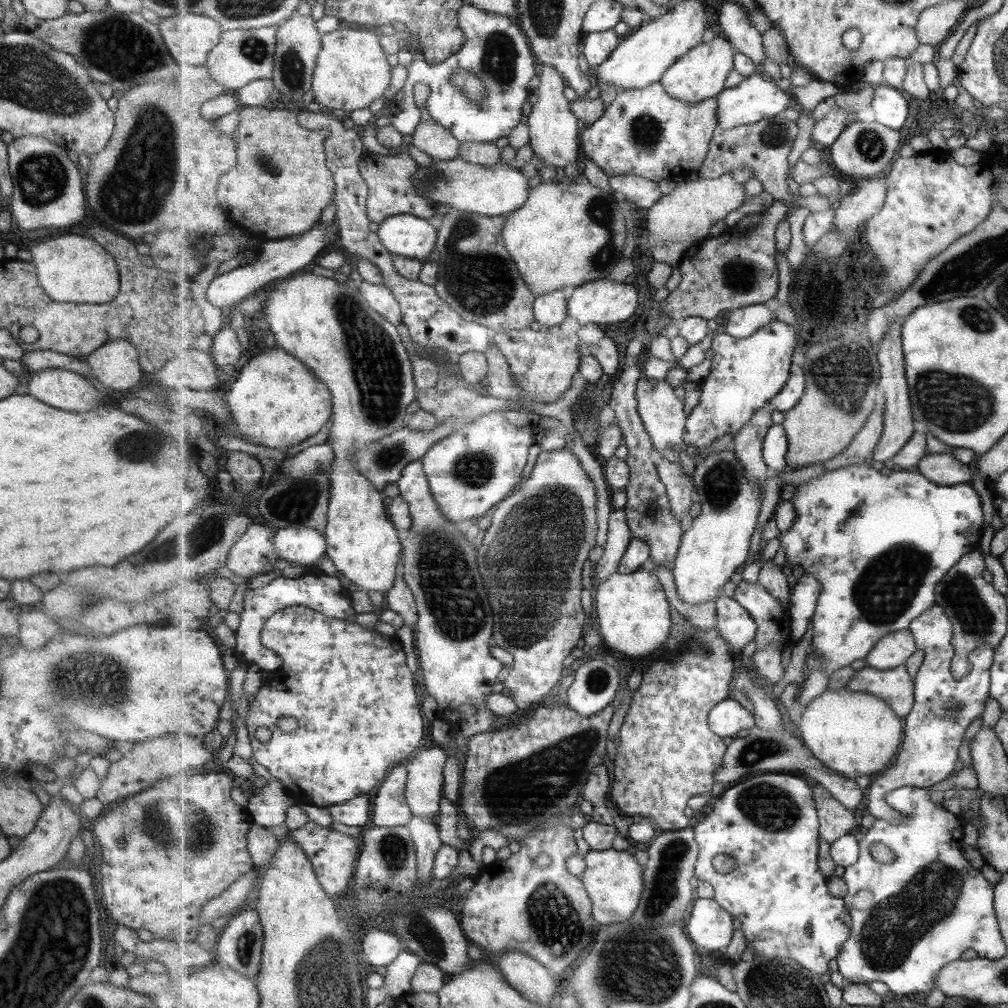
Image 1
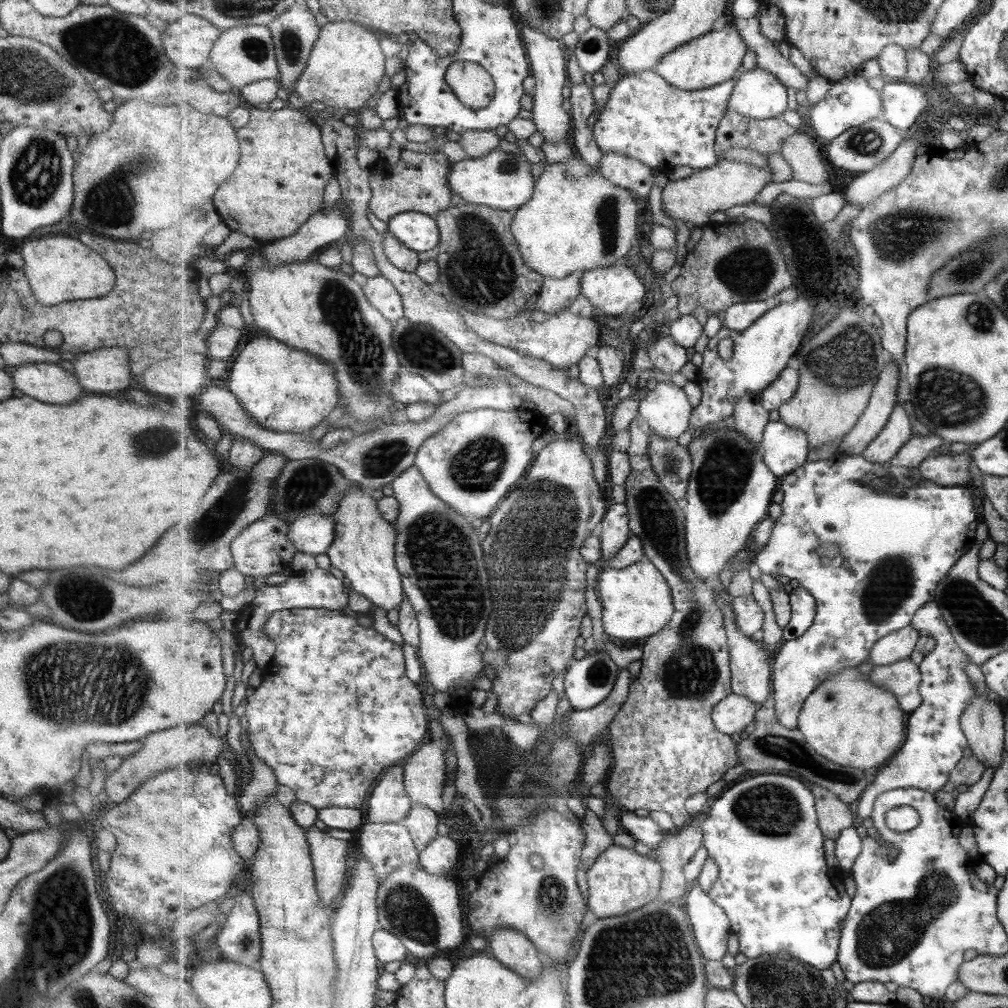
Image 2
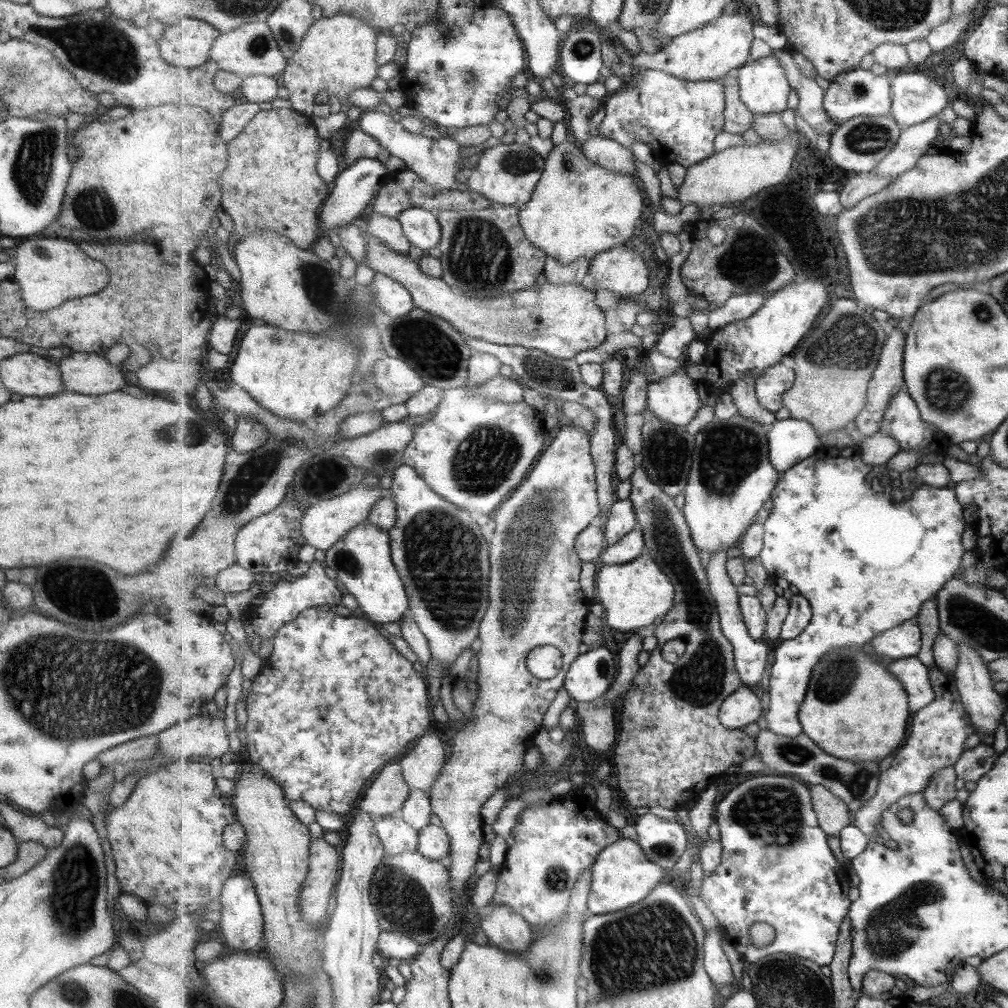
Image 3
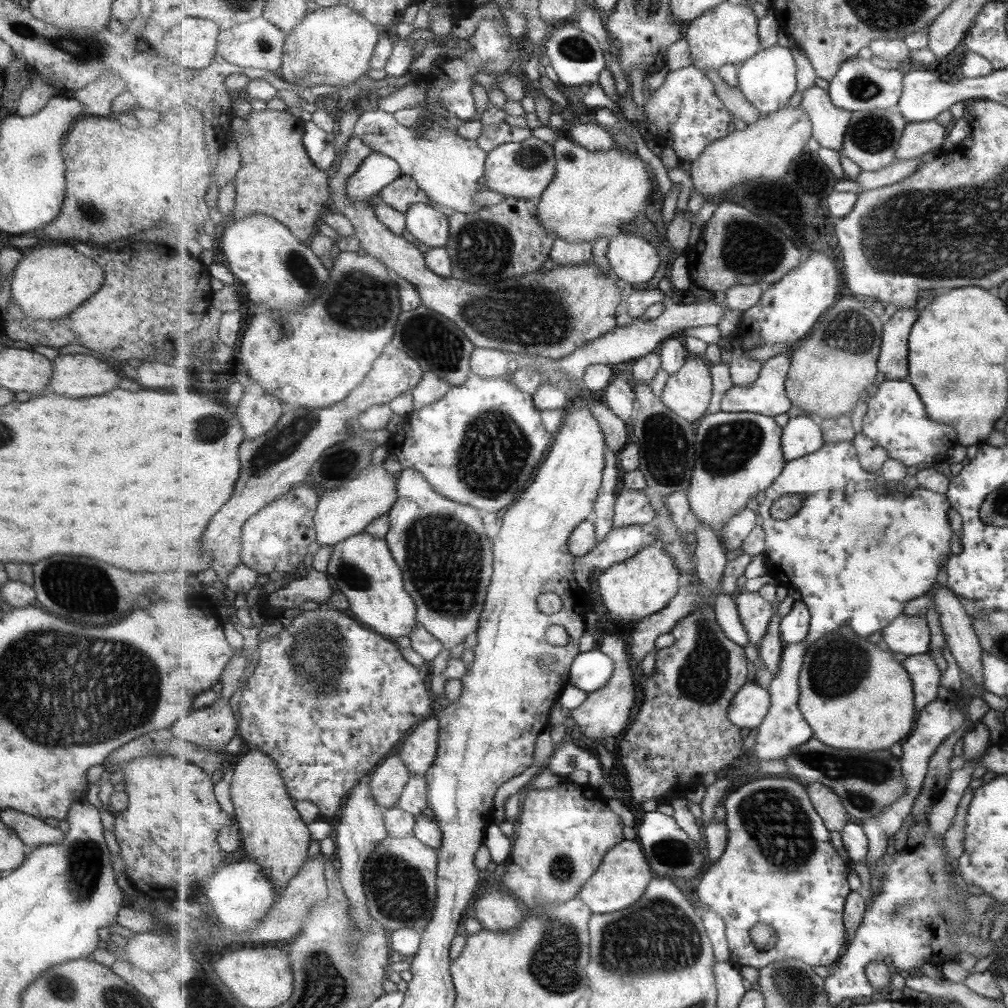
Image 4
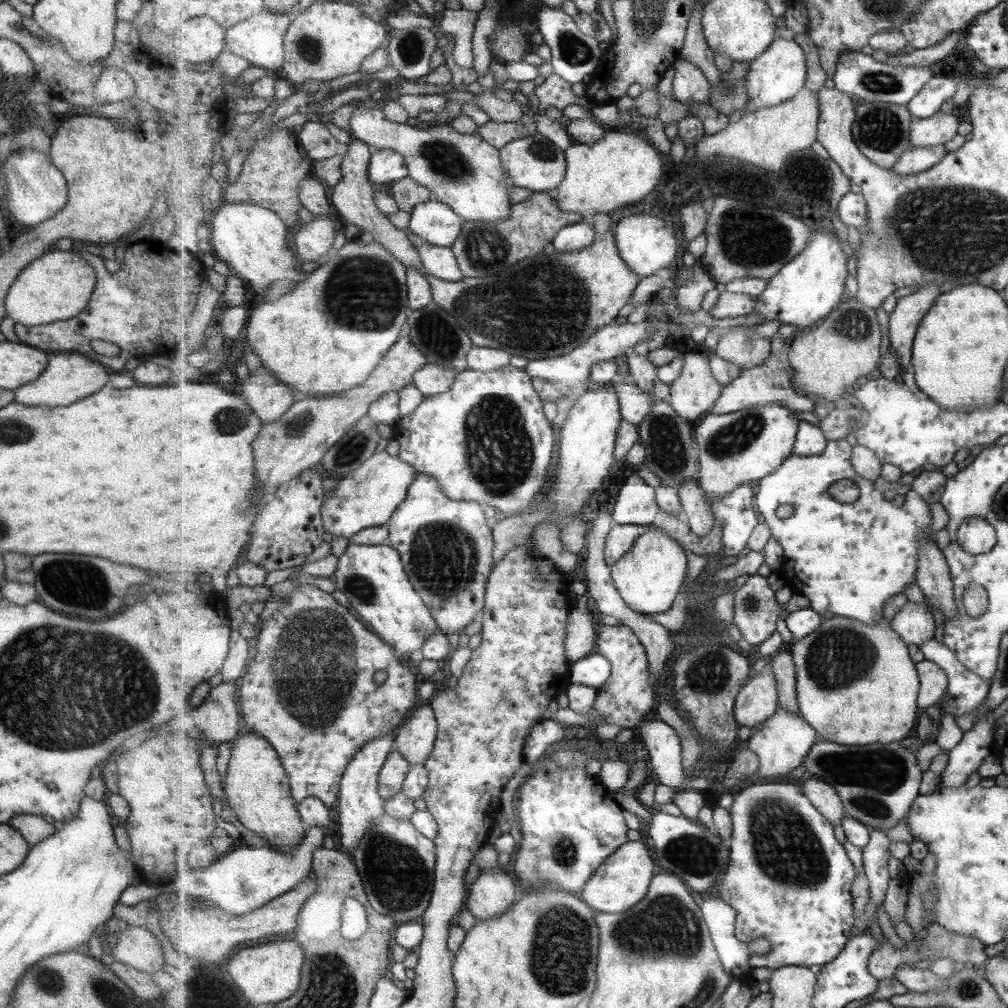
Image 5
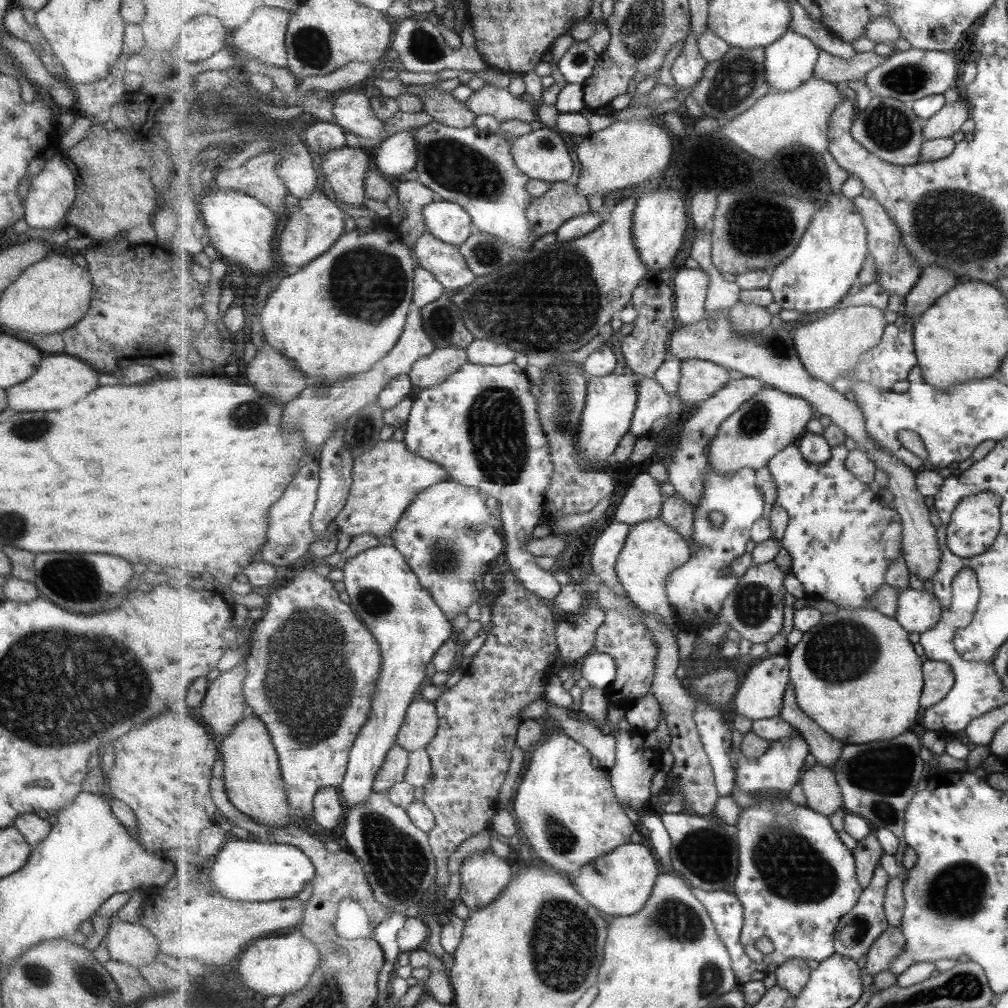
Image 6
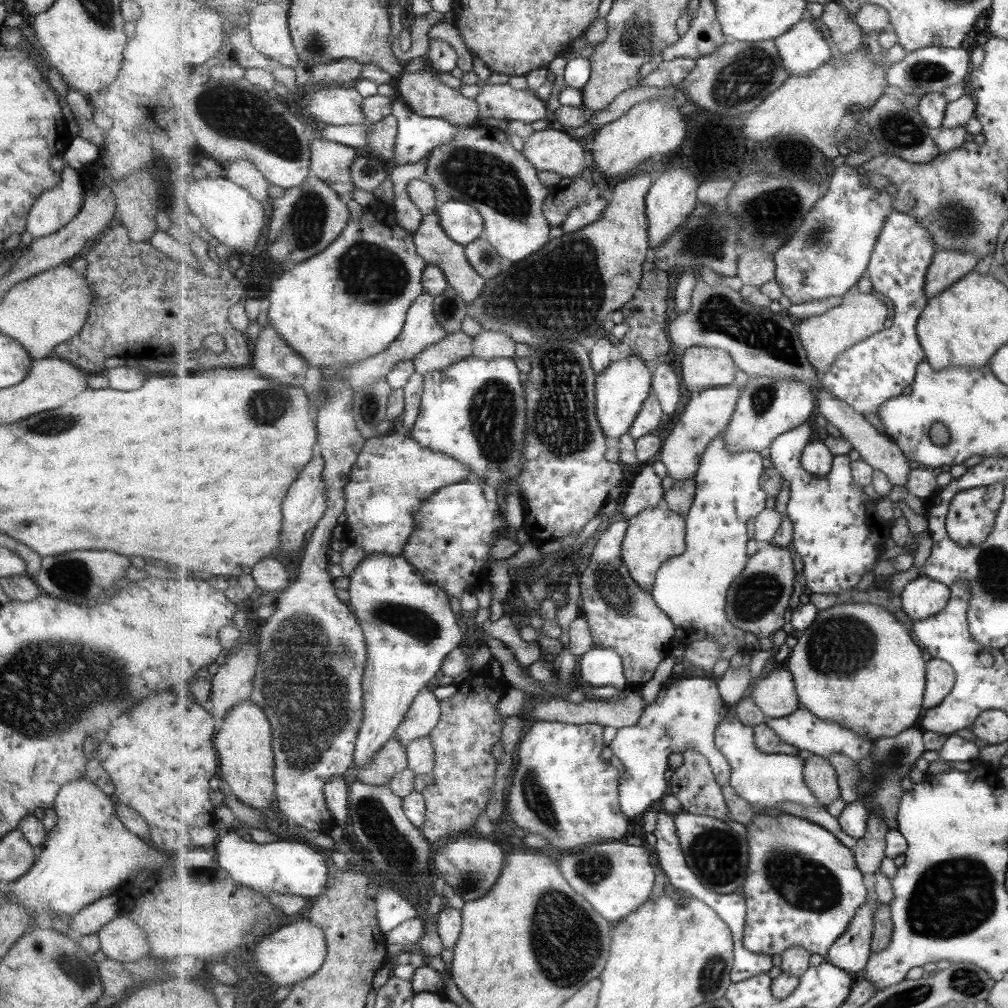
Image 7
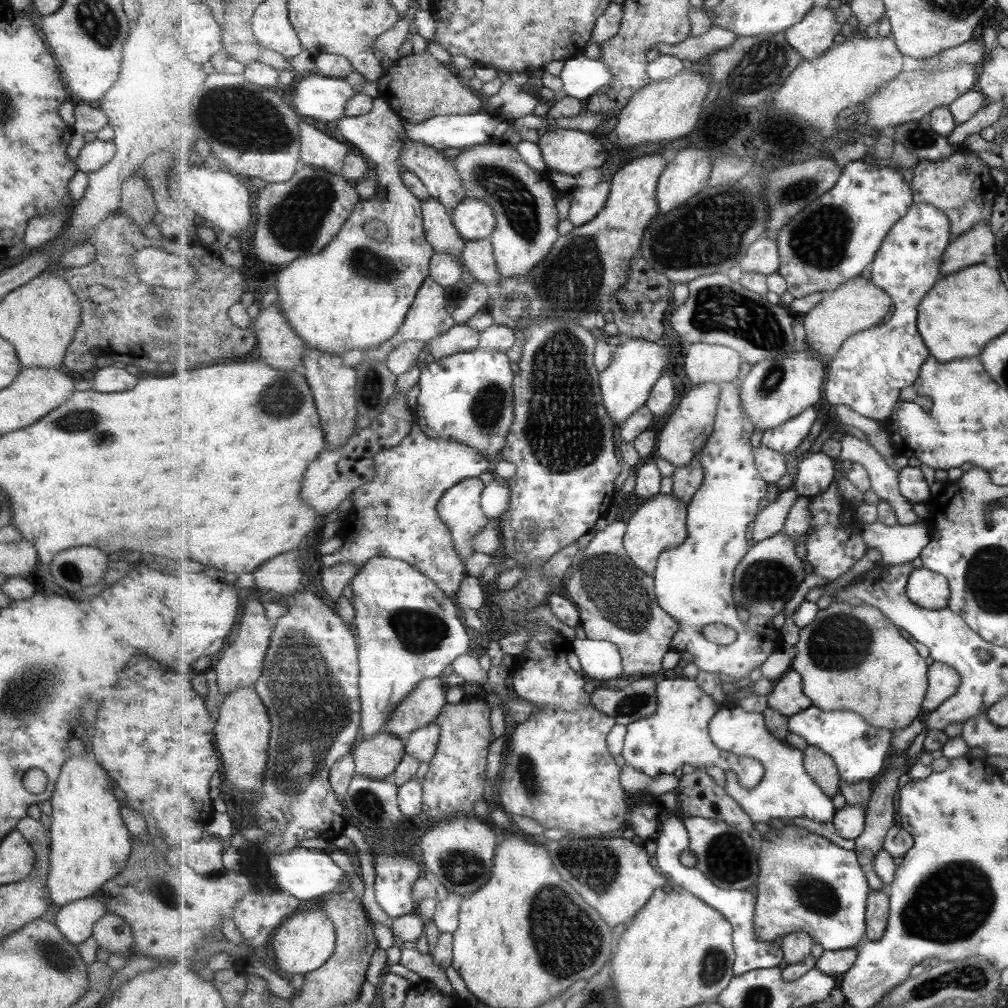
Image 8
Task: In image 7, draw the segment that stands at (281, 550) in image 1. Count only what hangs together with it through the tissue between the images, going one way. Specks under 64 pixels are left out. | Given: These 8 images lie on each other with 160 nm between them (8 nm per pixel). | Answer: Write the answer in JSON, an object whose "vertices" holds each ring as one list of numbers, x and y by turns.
{"vertices":[[409,433,387,435,380,434,370,438,353,467,350,483,346,486,345,539,349,544,364,548,369,553,402,555,404,548,416,531,415,516,423,508,425,501,439,489,472,479,472,470,456,458,441,451,429,450,417,442]]}

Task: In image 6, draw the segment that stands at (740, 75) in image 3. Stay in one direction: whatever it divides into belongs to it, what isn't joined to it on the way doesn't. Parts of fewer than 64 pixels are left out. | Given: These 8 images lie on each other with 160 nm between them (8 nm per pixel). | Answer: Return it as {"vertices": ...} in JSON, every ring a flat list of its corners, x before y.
{"vertices":[[791,29,765,48,765,79,771,89,793,91,805,85,816,72,819,46]]}

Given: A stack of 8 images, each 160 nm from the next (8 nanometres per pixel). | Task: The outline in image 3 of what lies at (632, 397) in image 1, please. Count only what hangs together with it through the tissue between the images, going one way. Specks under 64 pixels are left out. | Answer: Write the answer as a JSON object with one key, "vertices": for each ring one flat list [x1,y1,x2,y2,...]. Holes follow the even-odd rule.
{"vertices":[[640,464,630,478,632,483,631,492,629,495,630,501,633,503,636,509,636,515,638,520,638,526,644,530,644,537,646,542,647,553,653,556,653,559,661,566,661,571,665,572,665,575,669,576,672,580,673,586,676,587,676,605,673,606,673,610,667,613,667,616,663,618,660,624,657,624,657,628,654,631,654,635,658,640,658,645,651,651,648,662,639,671,639,674,635,677,633,686,628,693,624,694,623,701,623,712,620,718,621,731,619,734,619,740,616,741,616,746,614,748,614,764,616,765,616,770,619,774,618,786,621,792,624,793,626,801,632,806,641,808,641,806,662,806,663,808,671,808,671,810,676,810,681,807,685,807,687,804,695,802,702,792,705,792,711,785,714,784,715,779,721,776,725,770,729,770,731,766,736,764,741,764,749,758,753,758,757,754,756,747,756,737,751,737,742,730,733,731,729,727,725,726,721,722,720,712,721,708,725,703,725,700,739,690,744,681,740,677,740,671,736,667,736,655,733,644,725,637,724,631,722,630,720,611,718,610,717,602,713,597,712,591,710,590,710,582,706,570,706,560,700,554,700,550,697,548,696,543,692,537,692,531,688,525,684,510,681,510,676,505,676,497,667,494,661,486,649,476,646,468],[679,639,686,645,686,650,683,656,675,663,666,662,663,660,663,646,669,642,669,640]]}

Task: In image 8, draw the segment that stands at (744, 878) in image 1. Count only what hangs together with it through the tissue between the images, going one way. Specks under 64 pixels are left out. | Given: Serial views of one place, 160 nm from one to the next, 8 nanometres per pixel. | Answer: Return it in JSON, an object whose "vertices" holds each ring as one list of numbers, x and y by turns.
{"vertices":[[788,825,782,832,771,830,762,835,760,846,760,877,754,891,756,904,756,937,761,942,782,940,802,930,811,936,825,951,844,951,856,947,867,933,866,914,868,898,873,891,857,851,845,850,829,838,809,832,795,825]]}

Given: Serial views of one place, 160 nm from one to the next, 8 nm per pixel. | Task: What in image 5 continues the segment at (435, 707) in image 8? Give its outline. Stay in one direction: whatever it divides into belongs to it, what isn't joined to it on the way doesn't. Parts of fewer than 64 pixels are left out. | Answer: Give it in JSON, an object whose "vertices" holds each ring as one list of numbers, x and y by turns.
{"vertices":[[426,703,397,730,396,744,410,764,426,764,438,737,436,712]]}

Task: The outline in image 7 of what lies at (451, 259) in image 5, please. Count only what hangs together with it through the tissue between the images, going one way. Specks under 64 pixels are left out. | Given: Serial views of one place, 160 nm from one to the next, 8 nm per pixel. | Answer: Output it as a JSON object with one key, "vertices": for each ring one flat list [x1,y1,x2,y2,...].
{"vertices":[[436,212,425,215,425,219,416,233,416,245,420,255,431,266,438,266,444,271,449,284,455,287,455,290,470,304,479,298,479,294,483,292,487,284,487,279,483,278,469,262,466,254,466,246,455,242,449,235,445,233,445,228,441,225,441,216]]}

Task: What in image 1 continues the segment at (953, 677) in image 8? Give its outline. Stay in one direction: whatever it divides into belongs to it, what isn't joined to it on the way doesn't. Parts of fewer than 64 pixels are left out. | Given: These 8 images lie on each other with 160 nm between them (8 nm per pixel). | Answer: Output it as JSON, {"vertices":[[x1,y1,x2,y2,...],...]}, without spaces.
{"vertices":[[906,665,891,670,863,667,850,678,846,688,876,695,885,700,901,718,912,713,916,702,916,685]]}

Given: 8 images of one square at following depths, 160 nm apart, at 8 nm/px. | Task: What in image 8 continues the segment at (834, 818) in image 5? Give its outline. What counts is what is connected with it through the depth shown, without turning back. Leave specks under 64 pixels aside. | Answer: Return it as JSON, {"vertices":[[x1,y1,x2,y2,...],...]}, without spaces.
{"vertices":[[807,746,804,753,808,773,816,779,816,783,829,798,835,798,840,793,842,776,834,758,816,746]]}

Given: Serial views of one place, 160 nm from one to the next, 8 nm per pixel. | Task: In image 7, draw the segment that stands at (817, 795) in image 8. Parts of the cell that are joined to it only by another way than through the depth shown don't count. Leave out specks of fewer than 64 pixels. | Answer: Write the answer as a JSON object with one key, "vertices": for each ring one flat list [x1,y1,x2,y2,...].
{"vertices":[[729,716,719,725,716,732,716,745,728,758,732,766,731,786,752,805,757,805,758,810,775,810,781,802,795,802,807,806,820,806,813,791,804,781,806,759,790,754,766,756,759,753,755,739,754,727,745,726,740,718]]}

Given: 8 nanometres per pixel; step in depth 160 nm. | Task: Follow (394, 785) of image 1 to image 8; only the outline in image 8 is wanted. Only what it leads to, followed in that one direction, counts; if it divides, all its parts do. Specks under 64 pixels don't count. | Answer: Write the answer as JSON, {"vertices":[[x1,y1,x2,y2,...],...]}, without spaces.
{"vertices":[[384,731,373,738,363,739,353,752,356,774,379,780,394,774,406,755,405,741,404,738]]}

